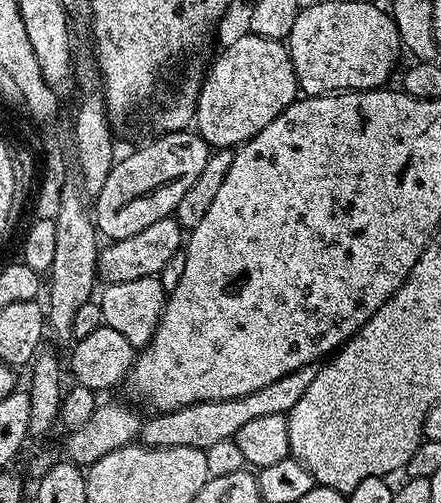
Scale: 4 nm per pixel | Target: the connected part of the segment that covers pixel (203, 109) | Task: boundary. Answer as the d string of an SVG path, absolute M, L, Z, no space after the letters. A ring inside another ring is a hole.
M244 35L231 41L218 54L209 73L203 76L201 91L197 94L195 131L213 150L233 150L246 144L259 130L275 122L299 96L288 47L279 40Z

